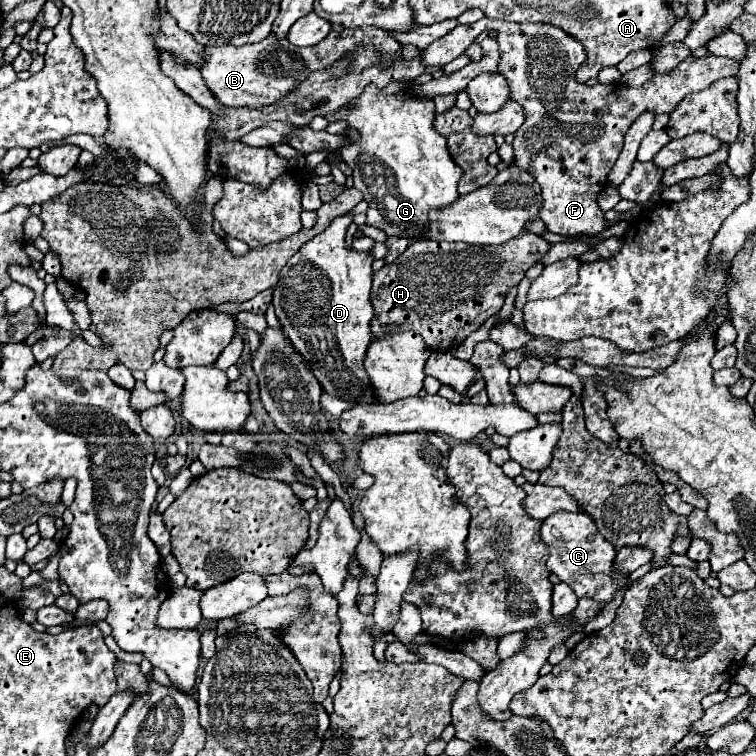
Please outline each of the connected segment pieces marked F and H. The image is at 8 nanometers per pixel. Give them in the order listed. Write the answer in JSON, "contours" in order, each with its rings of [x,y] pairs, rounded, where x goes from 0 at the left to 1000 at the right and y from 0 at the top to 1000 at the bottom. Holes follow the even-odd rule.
{"contours":[[[[640,22],[620,33],[606,32],[595,44],[569,57],[558,67],[558,86],[587,89],[611,73],[639,38],[659,41],[659,62],[664,70],[659,91],[675,107],[677,131],[688,136],[696,149],[693,165],[680,176],[680,208],[683,218],[704,226],[706,237],[717,245],[720,271],[714,292],[720,292],[730,308],[791,313],[804,303],[799,279],[788,263],[823,200],[825,176],[844,152],[854,147],[886,149],[884,173],[889,173],[889,184],[931,173],[952,187],[968,189],[976,179],[974,126],[979,104],[971,99],[979,86],[963,75],[910,75],[892,97],[865,99],[844,118],[833,118],[823,110],[778,115],[762,107],[762,94],[775,78],[775,67],[767,54],[746,38],[725,30],[675,30]],[[958,102],[963,104],[952,107]],[[899,134],[902,139],[897,139]]],[[[706,308],[689,310],[659,327],[571,316],[548,319],[521,348],[495,361],[492,443],[511,446],[545,438],[558,443],[571,464],[593,464],[608,456],[643,422],[661,411],[672,385],[685,377],[693,361],[714,348],[730,327]]]]}

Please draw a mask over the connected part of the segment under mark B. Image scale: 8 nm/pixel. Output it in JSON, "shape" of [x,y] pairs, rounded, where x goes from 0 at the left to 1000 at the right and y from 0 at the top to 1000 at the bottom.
{"shape":[[[442,33],[429,54],[413,62],[392,62],[381,52],[368,54],[362,46],[352,49],[344,57],[331,57],[320,62],[310,60],[291,60],[291,62],[270,62],[272,86],[267,89],[267,102],[272,104],[272,112],[278,112],[278,120],[294,134],[299,142],[333,142],[347,144],[365,134],[370,134],[378,123],[386,123],[394,118],[399,107],[407,104],[410,97],[426,94],[439,89],[450,75],[455,75],[466,62],[476,60],[495,60],[503,70],[500,89],[508,94],[526,83],[529,78],[529,57],[521,52],[516,41],[500,38],[500,36],[474,36],[474,38],[458,38],[452,33]]]}

